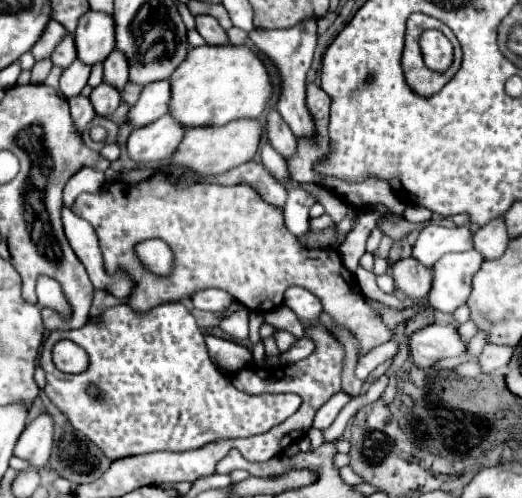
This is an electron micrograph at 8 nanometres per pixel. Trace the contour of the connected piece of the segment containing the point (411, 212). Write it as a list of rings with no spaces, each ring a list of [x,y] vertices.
[[[409,206],[405,212],[403,212],[403,218],[413,223],[422,223],[425,220],[431,218],[431,210],[423,208],[423,206]]]

